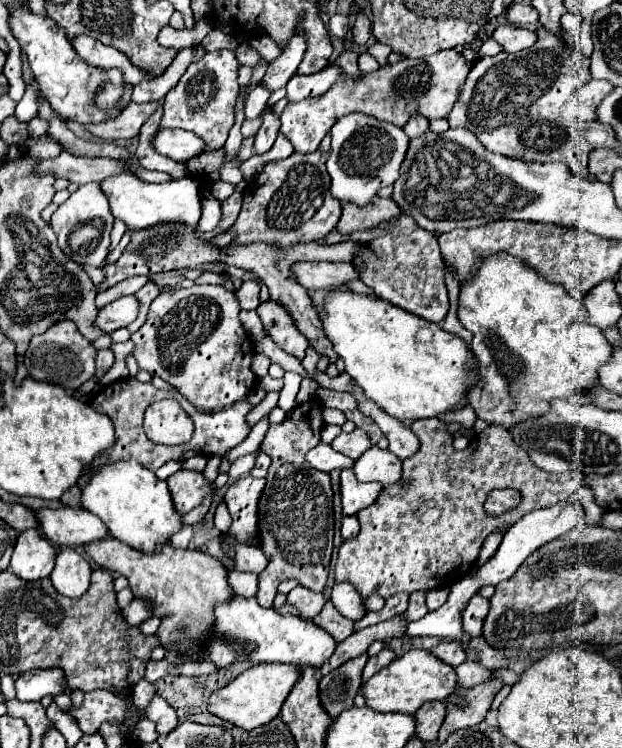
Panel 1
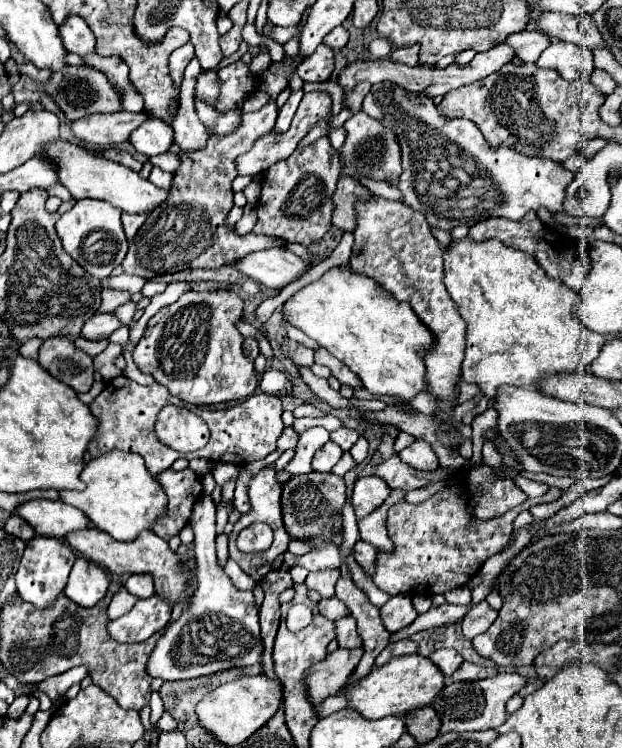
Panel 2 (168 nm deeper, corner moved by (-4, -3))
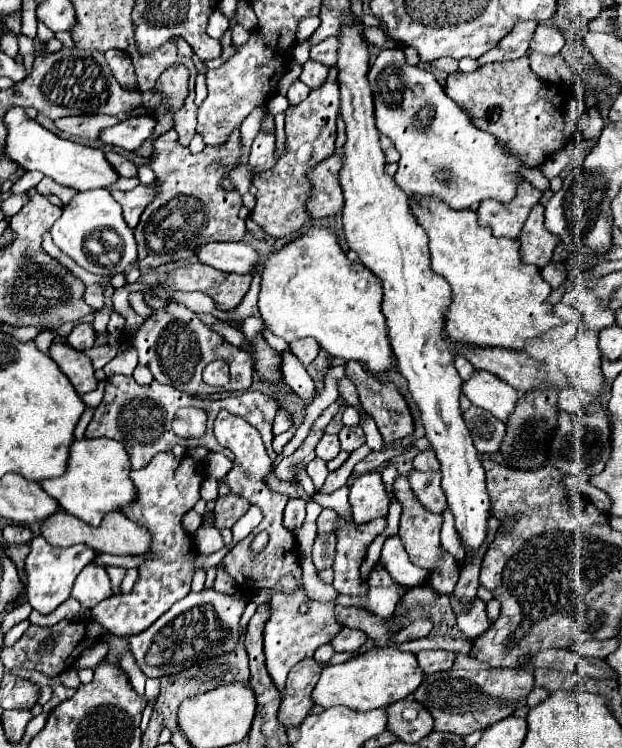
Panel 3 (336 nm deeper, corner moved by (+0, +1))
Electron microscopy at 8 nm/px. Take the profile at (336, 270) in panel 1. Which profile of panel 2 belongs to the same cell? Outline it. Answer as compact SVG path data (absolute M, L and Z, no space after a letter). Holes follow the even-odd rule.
M270 248L246 254L238 262L234 262L234 266L242 274L254 278L256 282L268 288L282 288L292 280L300 278L308 268L308 264L302 258L284 248Z

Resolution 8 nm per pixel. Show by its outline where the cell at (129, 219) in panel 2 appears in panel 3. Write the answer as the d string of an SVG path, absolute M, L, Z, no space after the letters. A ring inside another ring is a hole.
M154 180L152 184L144 186L136 186L134 190L130 192L120 192L120 190L112 190L112 196L116 202L120 202L122 210L124 210L124 220L130 228L136 228L138 220L140 220L140 214L144 212L144 208L154 200L154 196L158 194L158 180Z

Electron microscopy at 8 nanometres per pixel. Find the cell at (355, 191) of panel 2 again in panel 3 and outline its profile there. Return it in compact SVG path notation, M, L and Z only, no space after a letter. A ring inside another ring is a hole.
M334 154L330 160L320 162L314 170L310 170L314 198L310 200L308 210L314 218L334 216L342 210L344 198L340 190L340 170L342 170L340 154Z

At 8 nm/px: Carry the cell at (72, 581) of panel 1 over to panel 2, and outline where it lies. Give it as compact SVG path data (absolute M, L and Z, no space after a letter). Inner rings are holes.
M78 558L70 572L70 580L64 594L72 602L90 608L96 606L96 602L108 594L108 586L110 586L110 578L102 566L86 558Z

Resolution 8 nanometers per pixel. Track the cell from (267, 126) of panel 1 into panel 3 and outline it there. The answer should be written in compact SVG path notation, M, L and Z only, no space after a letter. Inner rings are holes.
M296 80L296 82L290 86L286 98L288 98L290 104L298 104L298 102L302 102L302 100L308 96L308 92L310 92L310 88L308 88L304 82Z

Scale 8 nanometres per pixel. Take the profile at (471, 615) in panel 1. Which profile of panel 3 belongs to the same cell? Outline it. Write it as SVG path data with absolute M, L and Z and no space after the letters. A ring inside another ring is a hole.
M474 598L468 610L456 612L456 618L458 618L458 628L466 638L476 638L490 626L490 620L486 616L486 604L480 598Z

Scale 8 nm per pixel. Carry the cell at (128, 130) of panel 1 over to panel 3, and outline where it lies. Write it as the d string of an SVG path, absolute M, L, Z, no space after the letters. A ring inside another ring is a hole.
M94 114L94 116L68 116L56 120L56 128L70 134L70 136L80 136L84 140L98 140L100 132L104 128L116 126L120 120L114 116L106 114Z

